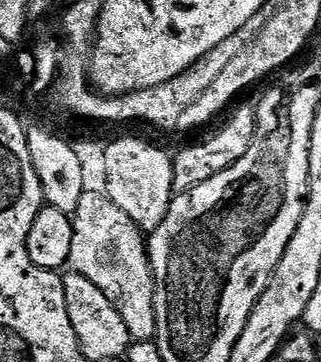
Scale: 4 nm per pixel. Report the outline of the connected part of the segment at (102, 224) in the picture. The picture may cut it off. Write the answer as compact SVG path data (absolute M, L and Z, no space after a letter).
M86 190L79 198L78 208L71 213L73 237L68 267L91 278L103 294L119 310L119 318L127 322L130 341L153 340L157 334L153 267L149 261L146 233L134 224L104 191Z

